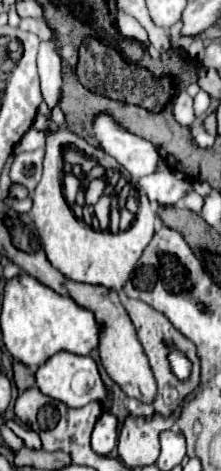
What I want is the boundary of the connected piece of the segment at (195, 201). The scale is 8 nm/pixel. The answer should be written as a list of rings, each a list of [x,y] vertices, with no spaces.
[[[194,190],[189,191],[184,199],[182,204],[196,213],[201,213],[203,207],[203,197],[197,194]]]

